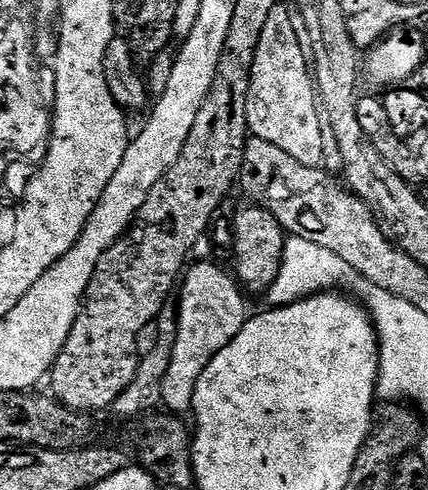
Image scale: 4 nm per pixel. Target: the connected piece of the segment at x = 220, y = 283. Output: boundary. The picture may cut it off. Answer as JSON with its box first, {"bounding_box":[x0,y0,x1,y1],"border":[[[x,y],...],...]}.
{"bounding_box":[160,262,248,416],"border":[[[215,262],[200,263],[185,272],[177,304],[178,337],[171,353],[170,367],[160,390],[160,399],[171,414],[185,416],[192,411],[193,395],[202,373],[222,348],[238,335],[248,320],[243,290],[237,280]]]}

